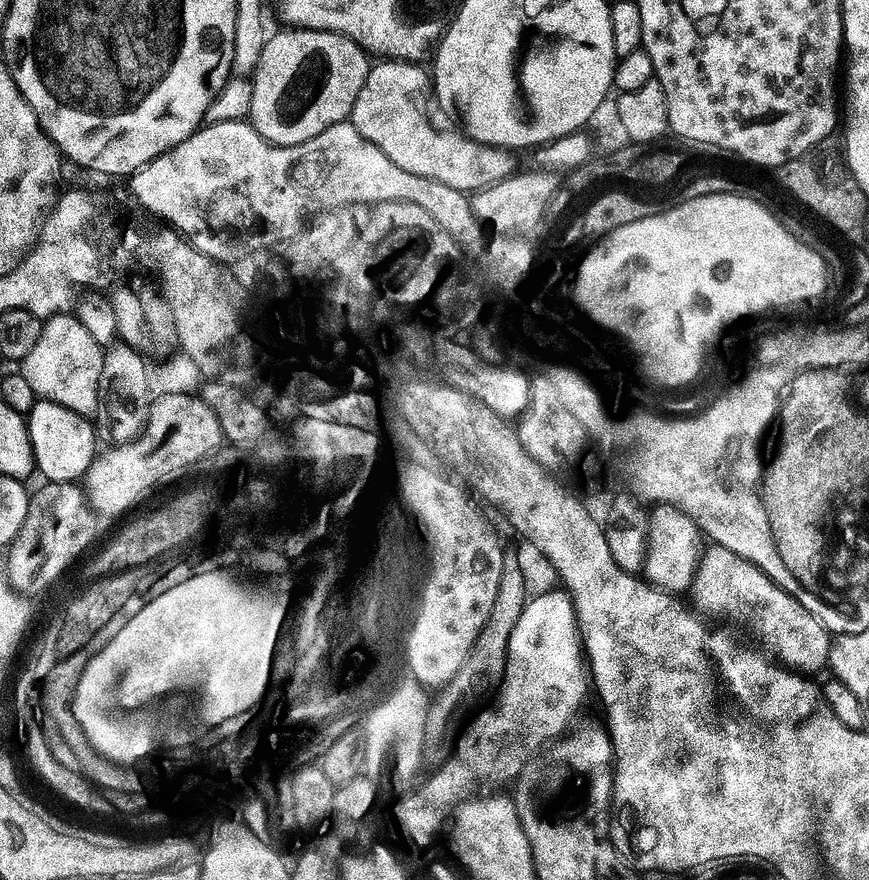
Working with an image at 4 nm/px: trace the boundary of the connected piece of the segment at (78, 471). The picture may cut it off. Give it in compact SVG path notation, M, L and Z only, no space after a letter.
M40 400L27 417L28 433L36 459L36 472L54 484L75 484L83 481L98 457L96 432L91 419L79 416L48 400Z

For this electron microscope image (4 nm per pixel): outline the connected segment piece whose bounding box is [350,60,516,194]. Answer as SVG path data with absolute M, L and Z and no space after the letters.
M382 60L375 63L352 108L350 123L400 169L438 181L452 190L475 194L510 179L516 170L515 155L511 151L486 147L455 127L438 132L433 130L426 117L432 78L424 68L405 61Z

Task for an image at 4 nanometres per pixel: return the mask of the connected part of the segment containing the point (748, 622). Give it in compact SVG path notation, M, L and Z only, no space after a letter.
M713 545L711 549L703 555L701 570L690 593L695 602L703 607L701 613L743 624L762 640L761 645L767 651L797 671L812 674L808 672L825 669L829 665L833 639L821 621L742 556L718 545Z

